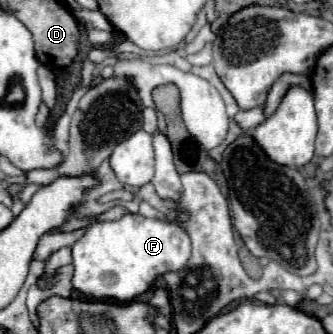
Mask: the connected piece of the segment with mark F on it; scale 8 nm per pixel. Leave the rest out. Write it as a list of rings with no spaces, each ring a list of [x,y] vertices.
[[[127,214],[113,222],[93,224],[73,246],[73,288],[89,300],[133,302],[167,272],[181,270],[191,256],[191,240],[179,226],[167,220],[151,220]]]

